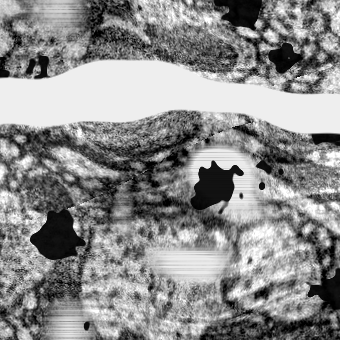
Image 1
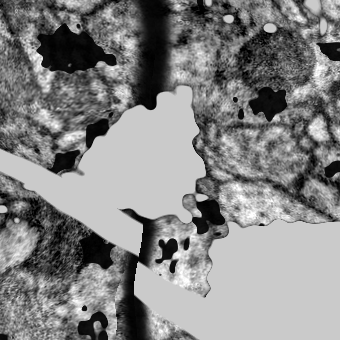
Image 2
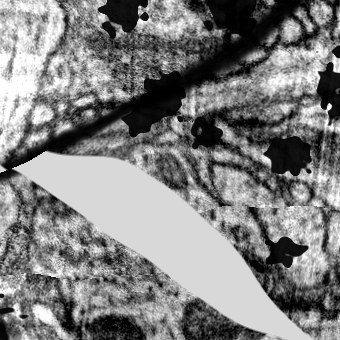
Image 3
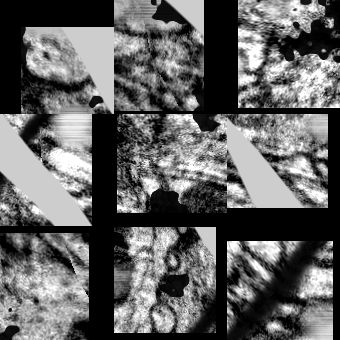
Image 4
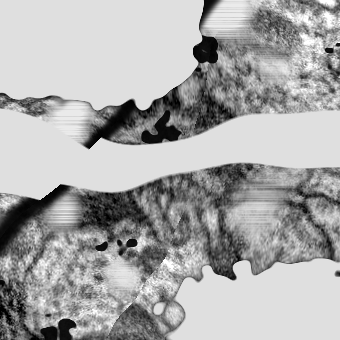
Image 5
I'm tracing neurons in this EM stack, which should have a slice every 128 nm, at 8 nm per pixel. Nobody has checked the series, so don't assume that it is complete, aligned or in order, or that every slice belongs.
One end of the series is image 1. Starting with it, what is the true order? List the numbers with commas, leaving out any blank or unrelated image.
1, 3, 4, 5, 2

